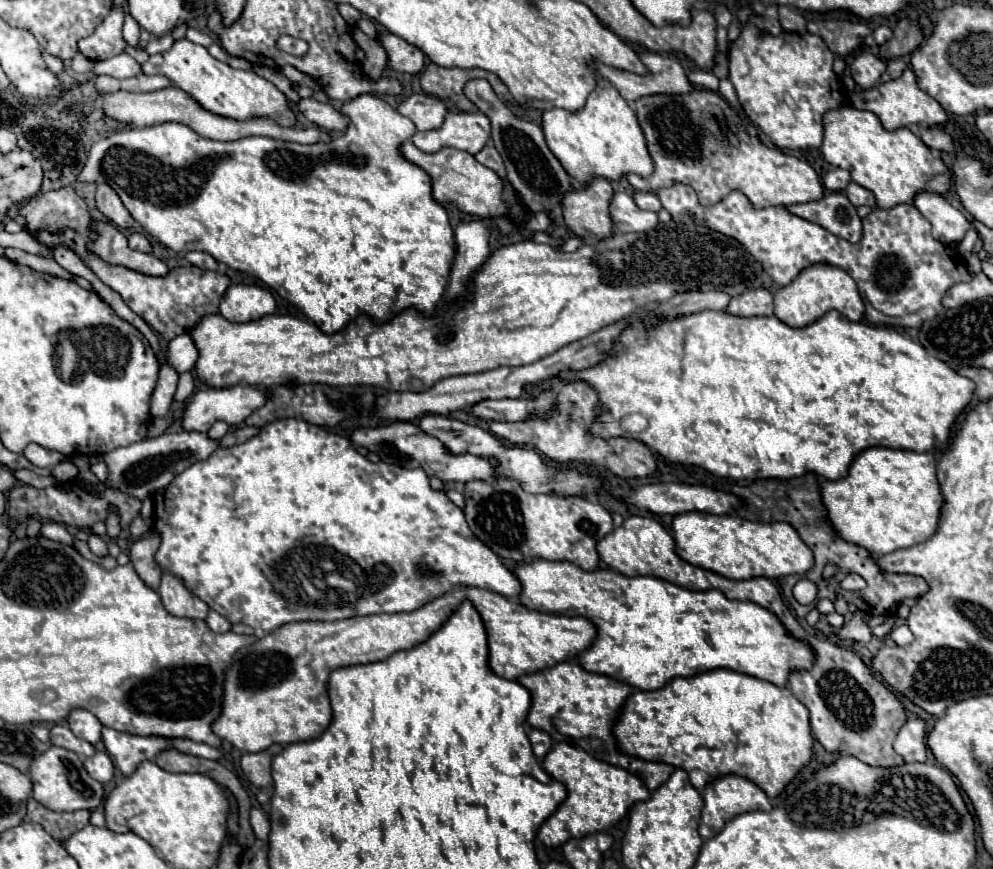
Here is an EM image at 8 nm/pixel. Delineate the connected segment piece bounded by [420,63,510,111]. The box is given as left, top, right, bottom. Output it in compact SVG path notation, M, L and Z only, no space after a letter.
M430 63L422 75L420 75L420 85L424 89L424 93L440 97L444 101L452 101L458 109L462 111L476 111L476 107L472 105L472 101L468 101L462 93L462 87L466 81L482 77L486 79L492 89L500 95L500 99L504 99L504 95L510 95L508 87L498 79L498 75L484 71L484 69L444 69L438 67L434 63Z

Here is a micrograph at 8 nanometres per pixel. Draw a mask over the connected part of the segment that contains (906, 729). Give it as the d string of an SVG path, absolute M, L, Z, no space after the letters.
M912 719L904 723L898 737L894 739L894 751L904 759L904 763L926 761L928 747L926 747L926 727L922 719Z

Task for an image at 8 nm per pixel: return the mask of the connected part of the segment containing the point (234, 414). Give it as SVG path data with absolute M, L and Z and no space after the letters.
M234 385L230 389L206 389L192 397L190 405L184 411L184 429L206 433L216 421L224 421L228 425L240 425L252 411L260 409L268 397L264 397L264 389L250 385Z

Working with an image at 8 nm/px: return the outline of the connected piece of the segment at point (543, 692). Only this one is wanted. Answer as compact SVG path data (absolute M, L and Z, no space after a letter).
M562 661L560 665L522 675L516 681L524 685L532 697L532 705L526 721L530 723L530 727L546 731L554 741L570 741L572 745L582 747L586 753L592 753L592 757L596 757L598 761L634 773L644 781L644 785L650 791L658 789L674 773L674 767L668 763L652 763L652 761L636 759L630 755L622 755L616 749L616 737L612 735L612 725L626 697L632 693L630 685L622 681L614 681L606 675L588 673L576 661Z

